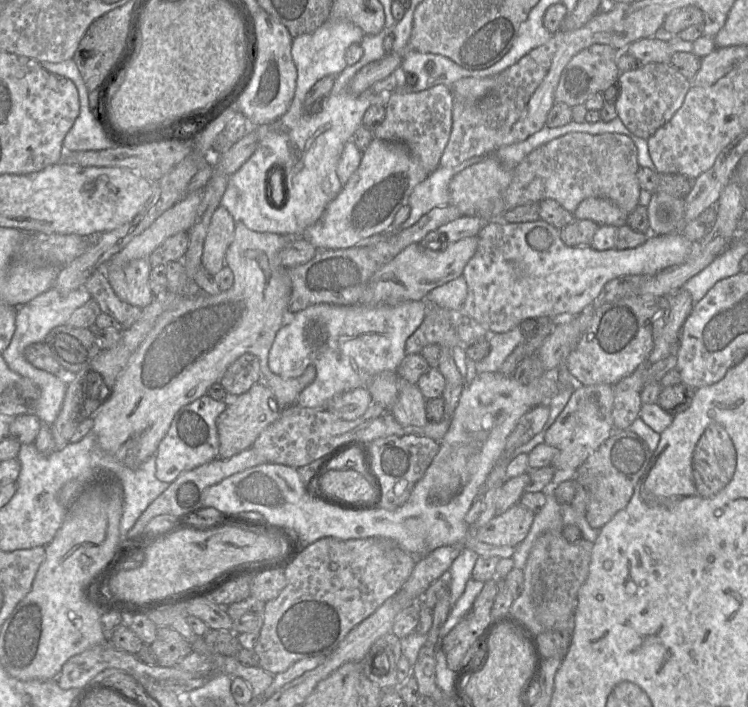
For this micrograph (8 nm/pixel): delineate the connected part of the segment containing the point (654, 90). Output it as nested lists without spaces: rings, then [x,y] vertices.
[[[647,63],[641,69],[622,72],[618,83],[620,94],[614,102],[617,116],[632,134],[646,140],[679,110],[691,87],[691,81],[668,63]]]

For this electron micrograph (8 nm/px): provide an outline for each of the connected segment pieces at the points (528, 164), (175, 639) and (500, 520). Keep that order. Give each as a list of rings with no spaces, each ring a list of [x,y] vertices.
[[[571,132],[555,138],[531,151],[512,169],[510,184],[503,194],[505,212],[529,202],[541,202],[552,199],[564,209],[573,213],[579,203],[589,197],[610,200],[625,214],[632,212],[638,204],[641,188],[636,176],[640,167],[638,152],[633,141],[619,133],[592,135],[585,132]]]
[[[170,626],[157,627],[156,639],[150,648],[157,659],[157,665],[161,667],[177,665],[192,651],[191,644]]]
[[[519,502],[474,529],[478,541],[494,546],[516,547],[528,535],[535,513]]]

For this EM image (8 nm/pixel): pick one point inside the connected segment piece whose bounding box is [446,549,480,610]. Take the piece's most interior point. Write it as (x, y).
(460, 572)

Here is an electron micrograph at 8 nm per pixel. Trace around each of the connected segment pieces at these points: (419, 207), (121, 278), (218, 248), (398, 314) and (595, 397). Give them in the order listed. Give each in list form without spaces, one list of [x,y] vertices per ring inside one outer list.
[[[490,154],[472,157],[455,167],[440,167],[428,174],[427,178],[417,184],[408,198],[411,209],[410,216],[402,224],[401,229],[408,229],[433,208],[450,205],[448,186],[454,175],[467,167],[485,160]]]
[[[135,259],[124,265],[107,263],[105,273],[110,285],[121,300],[144,308],[154,298],[149,285],[151,268],[147,259]]]
[[[222,205],[215,210],[204,242],[202,266],[217,275],[225,266],[226,251],[234,239],[236,222]]]
[[[407,301],[395,306],[377,305],[334,305],[315,304],[294,314],[278,331],[269,352],[270,370],[284,379],[298,378],[309,366],[316,369],[314,381],[303,389],[296,404],[304,408],[326,408],[327,403],[337,395],[359,387],[383,371],[396,372],[406,356],[406,340],[421,325],[425,317],[425,301]]]
[[[578,385],[563,411],[546,433],[544,443],[559,451],[551,466],[556,470],[577,470],[614,432],[613,405],[614,388],[612,385]]]

